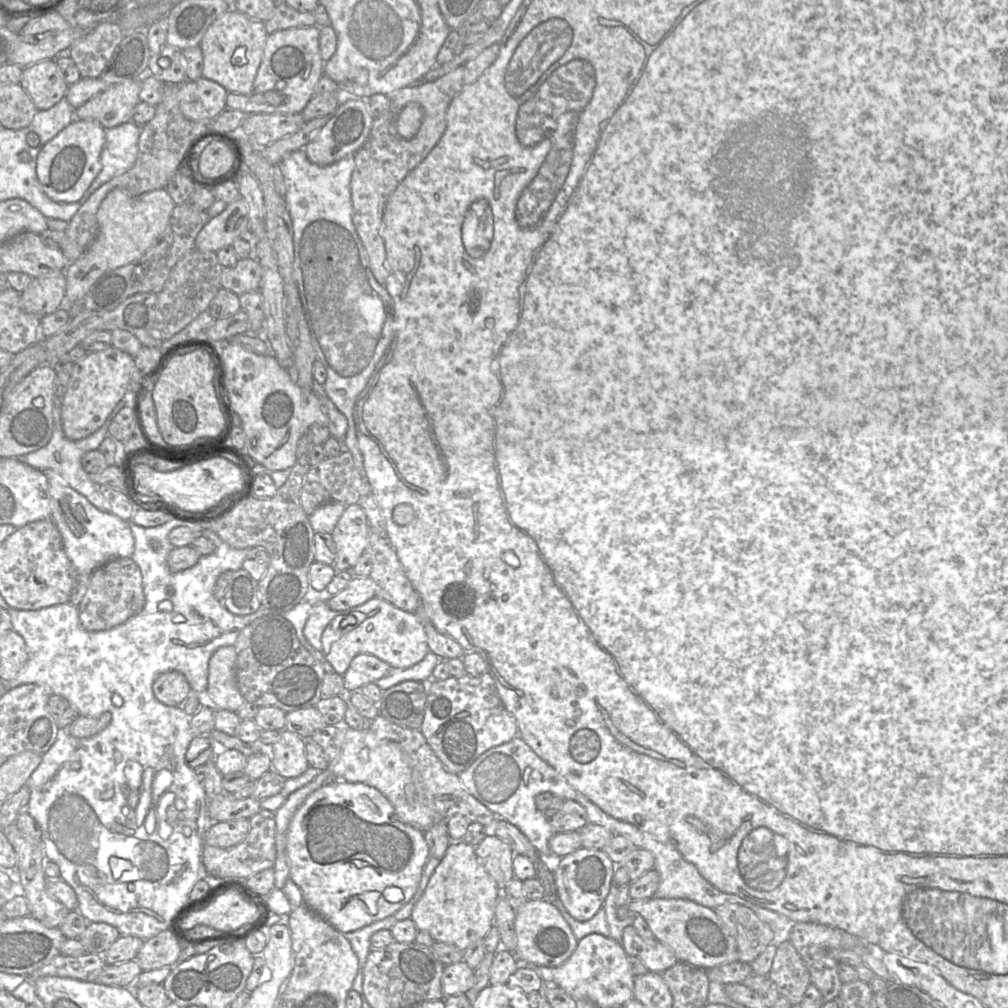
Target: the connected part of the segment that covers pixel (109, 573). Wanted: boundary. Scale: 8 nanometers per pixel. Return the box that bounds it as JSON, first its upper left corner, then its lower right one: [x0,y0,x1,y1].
[78,557,144,631]

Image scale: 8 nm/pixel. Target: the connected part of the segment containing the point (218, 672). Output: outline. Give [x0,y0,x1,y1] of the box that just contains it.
[206,645,246,712]

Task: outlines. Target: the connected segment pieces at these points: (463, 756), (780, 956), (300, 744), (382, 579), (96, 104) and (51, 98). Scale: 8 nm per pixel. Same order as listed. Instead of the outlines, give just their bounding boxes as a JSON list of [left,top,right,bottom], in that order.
[[419,673,518,775],[767,940,811,1005],[267,729,309,779],[365,530,420,613],[75,79,141,129],[20,59,69,110]]

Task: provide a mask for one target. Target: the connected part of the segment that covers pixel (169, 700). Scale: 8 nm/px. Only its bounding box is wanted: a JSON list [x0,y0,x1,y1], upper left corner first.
[152,671,191,707]

